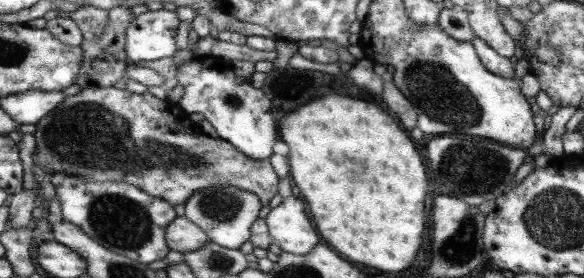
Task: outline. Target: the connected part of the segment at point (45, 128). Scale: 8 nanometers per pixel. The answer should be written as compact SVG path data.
M114 86L91 87L63 100L59 108L47 114L37 124L34 134L37 140L37 156L47 173L62 172L67 176L79 176L97 182L123 180L153 197L164 198L173 206L185 204L189 197L199 190L213 186L240 187L260 196L265 206L271 202L271 198L277 195L279 178L273 172L269 159L249 158L225 139L205 136L199 124L193 124L191 120L189 126L181 126L185 122L187 116L181 112L179 105L167 104L167 100L163 102L149 91L135 94L133 91Z

